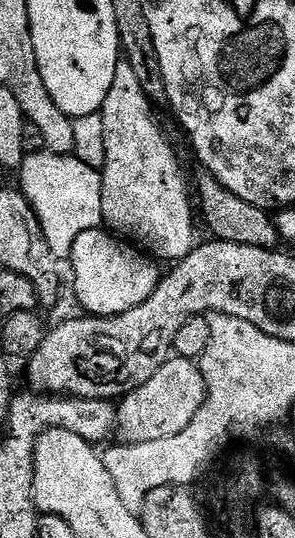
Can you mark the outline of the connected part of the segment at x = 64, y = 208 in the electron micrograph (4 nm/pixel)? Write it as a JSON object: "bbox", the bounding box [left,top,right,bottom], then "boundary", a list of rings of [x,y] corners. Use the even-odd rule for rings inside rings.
{"bbox":[18,150,102,260],"boundary":[[[41,150],[39,154],[25,157],[18,171],[19,189],[24,191],[28,203],[34,208],[42,230],[46,236],[46,244],[50,244],[50,252],[58,260],[71,259],[74,240],[82,236],[82,232],[101,229],[102,216],[102,174],[90,168],[90,164],[82,164],[72,154],[52,154]]]}

